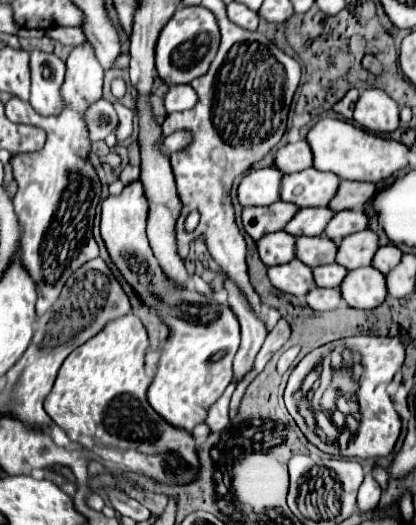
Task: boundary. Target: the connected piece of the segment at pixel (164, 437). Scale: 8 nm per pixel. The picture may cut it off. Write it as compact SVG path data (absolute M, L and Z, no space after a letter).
M128 313L124 317L108 321L98 335L94 335L90 341L74 349L64 359L58 371L56 383L44 401L44 407L48 407L46 413L52 417L52 421L68 433L70 441L86 447L96 457L122 465L158 483L188 485L198 477L198 471L200 471L198 449L192 433L170 425L148 403L146 393L152 383L152 379L148 379L144 373L144 357L148 347L150 347L148 333L138 315Z

